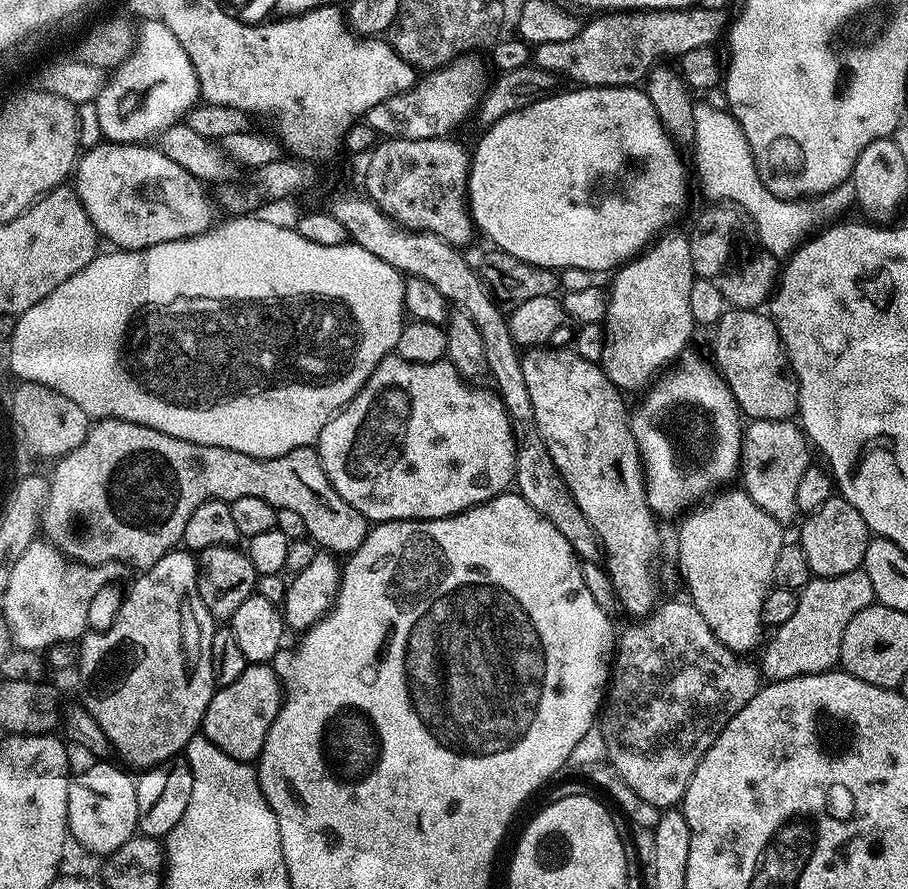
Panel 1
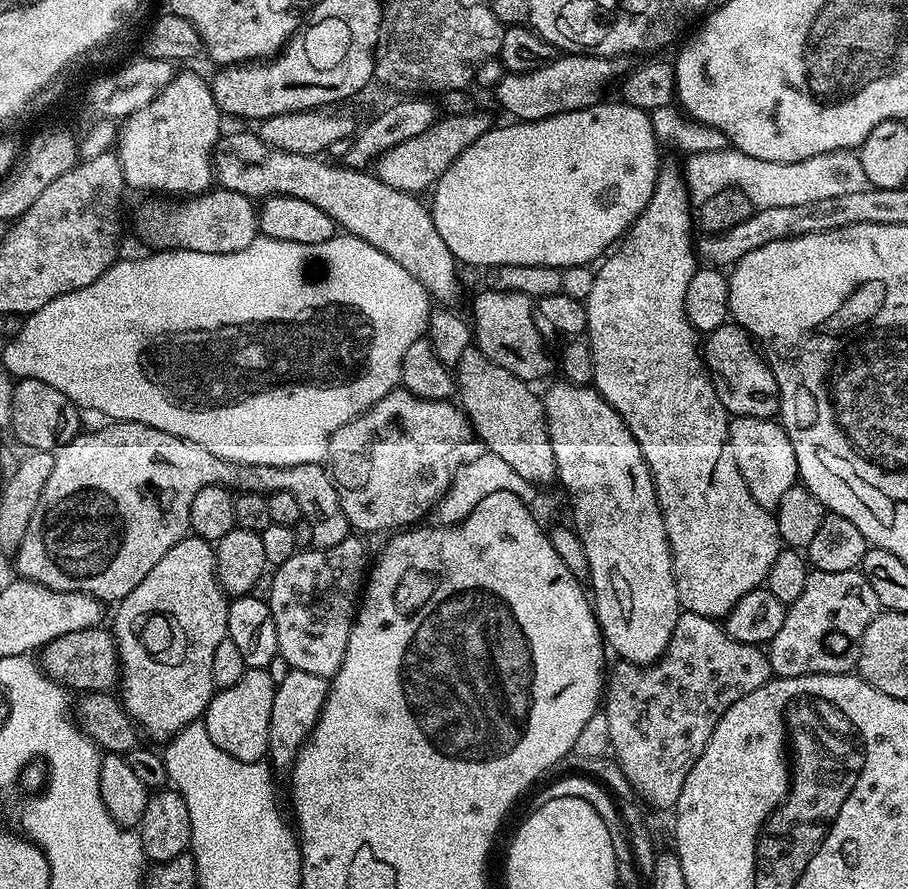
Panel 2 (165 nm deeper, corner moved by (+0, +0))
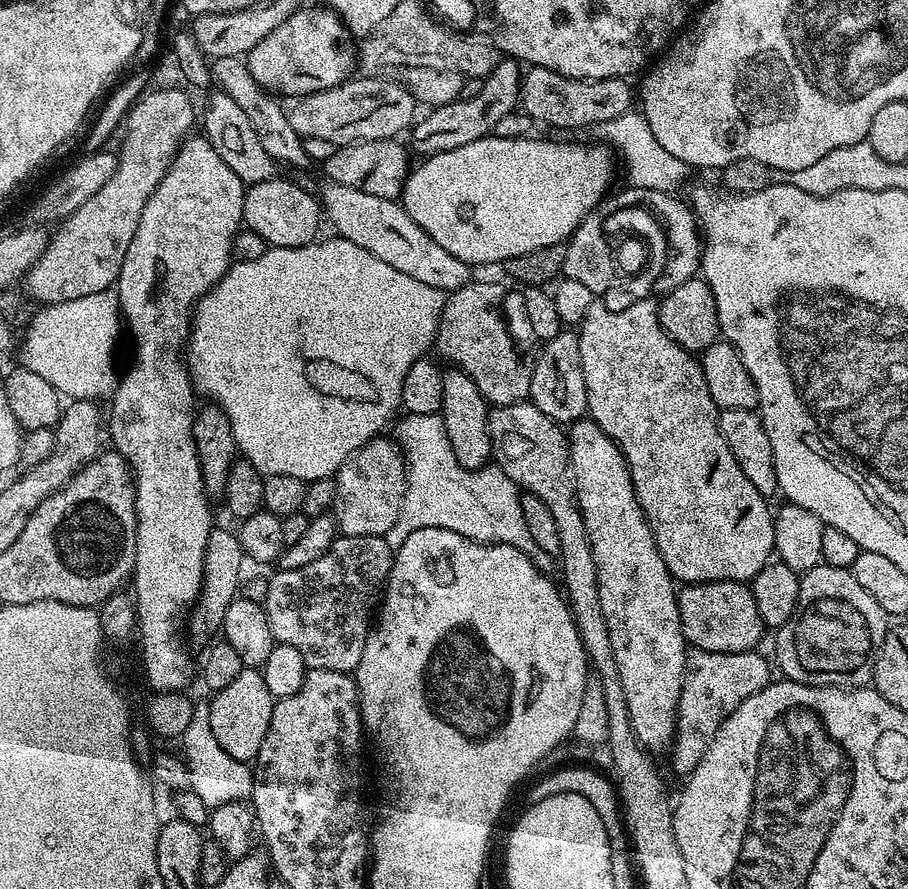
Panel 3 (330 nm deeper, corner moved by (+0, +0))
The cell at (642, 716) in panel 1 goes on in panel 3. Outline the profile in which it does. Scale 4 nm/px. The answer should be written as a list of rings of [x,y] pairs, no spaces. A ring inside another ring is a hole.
[[[693,647],[684,661],[684,681],[676,707],[676,736],[672,739],[672,768],[687,778],[702,762],[702,754],[710,746],[720,724],[746,698],[761,692],[773,679],[768,660],[760,652],[714,653]]]

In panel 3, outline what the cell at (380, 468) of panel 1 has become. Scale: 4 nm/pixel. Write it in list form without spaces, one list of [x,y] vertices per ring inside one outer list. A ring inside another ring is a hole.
[[[381,434],[363,444],[335,473],[334,519],[343,535],[384,537],[398,518],[406,483],[406,461],[400,445],[386,437]]]

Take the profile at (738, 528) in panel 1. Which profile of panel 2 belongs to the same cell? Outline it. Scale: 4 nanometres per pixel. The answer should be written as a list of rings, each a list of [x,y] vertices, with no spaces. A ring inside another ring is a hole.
[[[672,160],[666,161],[665,164],[663,161],[659,165],[656,174],[656,185],[654,186],[654,194],[650,194],[650,202],[646,202],[642,214],[632,223],[632,227],[619,241],[615,251],[599,265],[601,268],[597,267],[595,269],[594,287],[590,289],[586,301],[588,309],[586,339],[588,349],[592,352],[592,384],[596,391],[600,393],[600,396],[606,398],[606,402],[610,402],[613,410],[624,419],[630,434],[634,434],[634,438],[642,450],[644,461],[648,463],[648,469],[652,475],[652,484],[656,488],[656,501],[660,504],[660,513],[664,519],[666,534],[668,535],[668,545],[672,551],[672,569],[678,586],[680,607],[686,612],[713,618],[724,618],[740,599],[745,598],[746,594],[750,594],[751,591],[761,587],[767,581],[770,566],[774,566],[774,558],[778,558],[778,554],[782,550],[782,541],[778,534],[775,515],[769,509],[758,506],[758,502],[754,502],[754,498],[734,462],[728,446],[730,417],[722,406],[722,402],[716,396],[716,384],[702,355],[701,337],[686,314],[686,286],[690,286],[690,278],[694,278],[698,267],[698,256],[694,251],[692,224],[694,228],[694,208],[689,201],[688,188],[684,184],[681,169]]]

